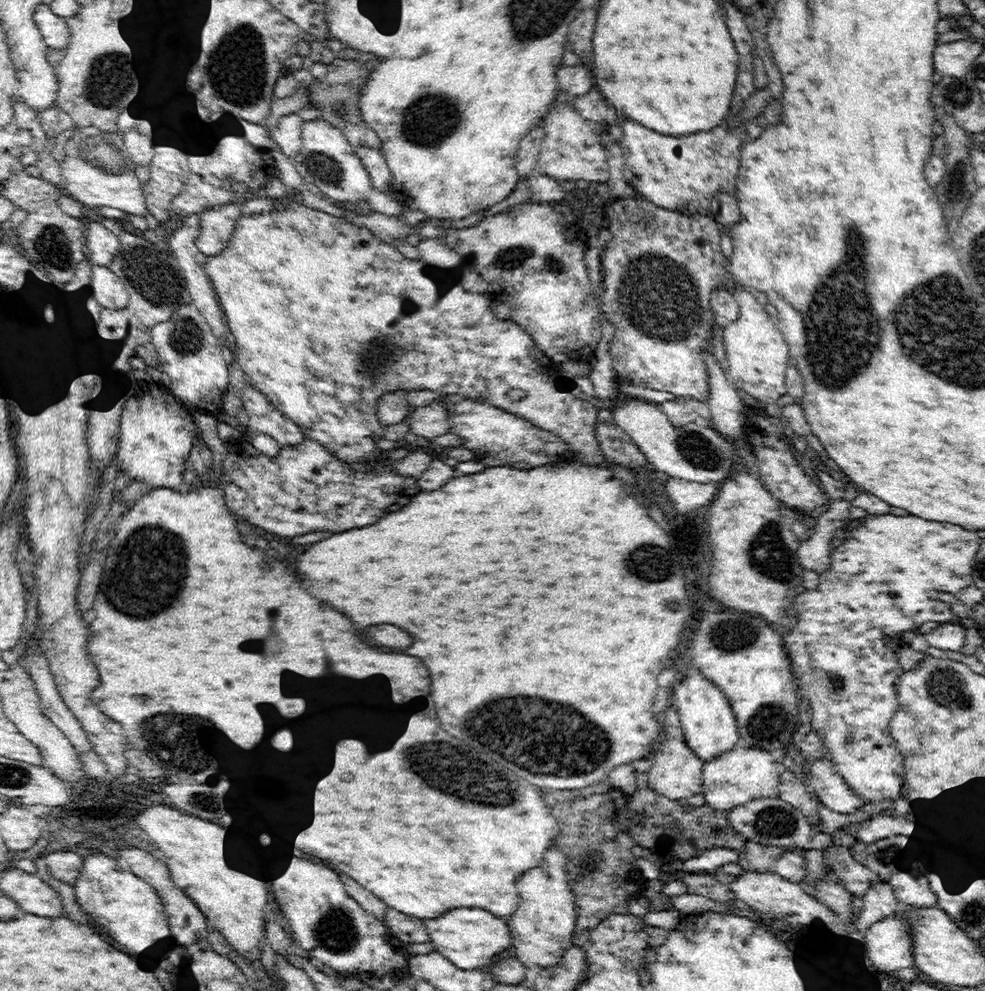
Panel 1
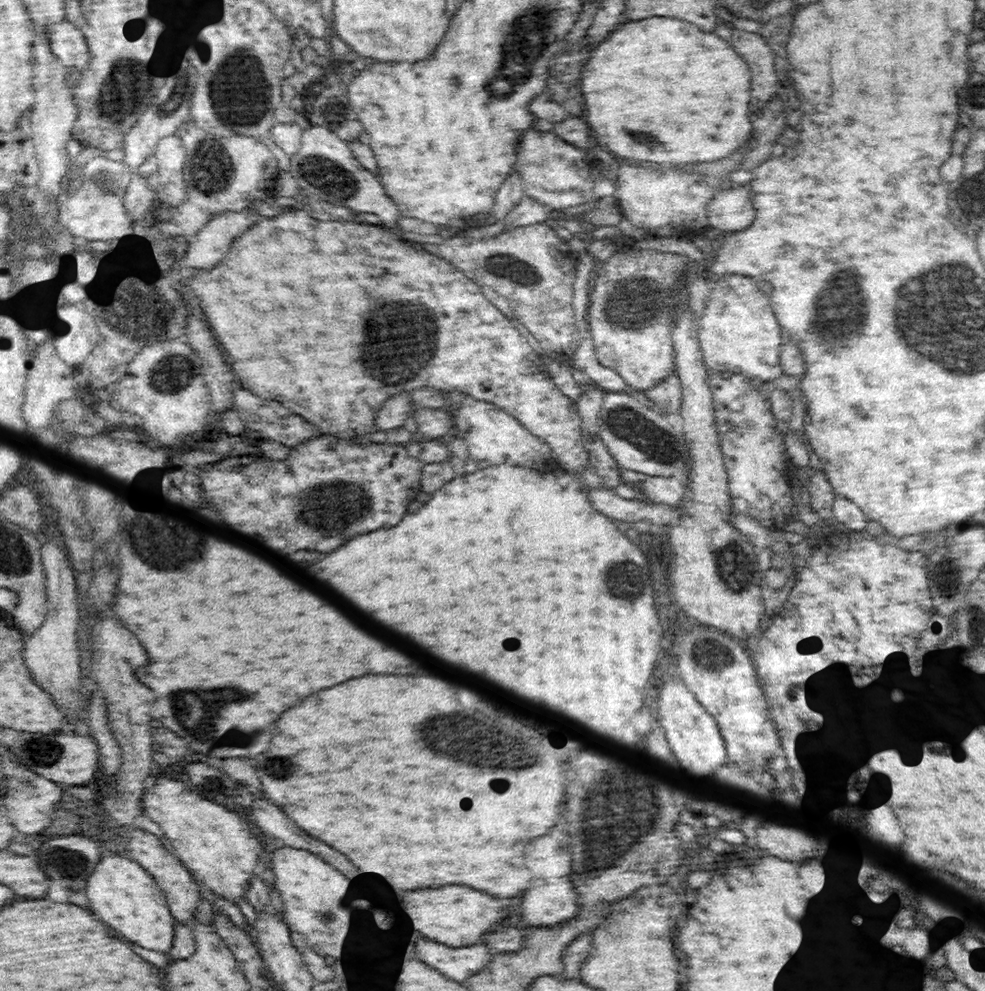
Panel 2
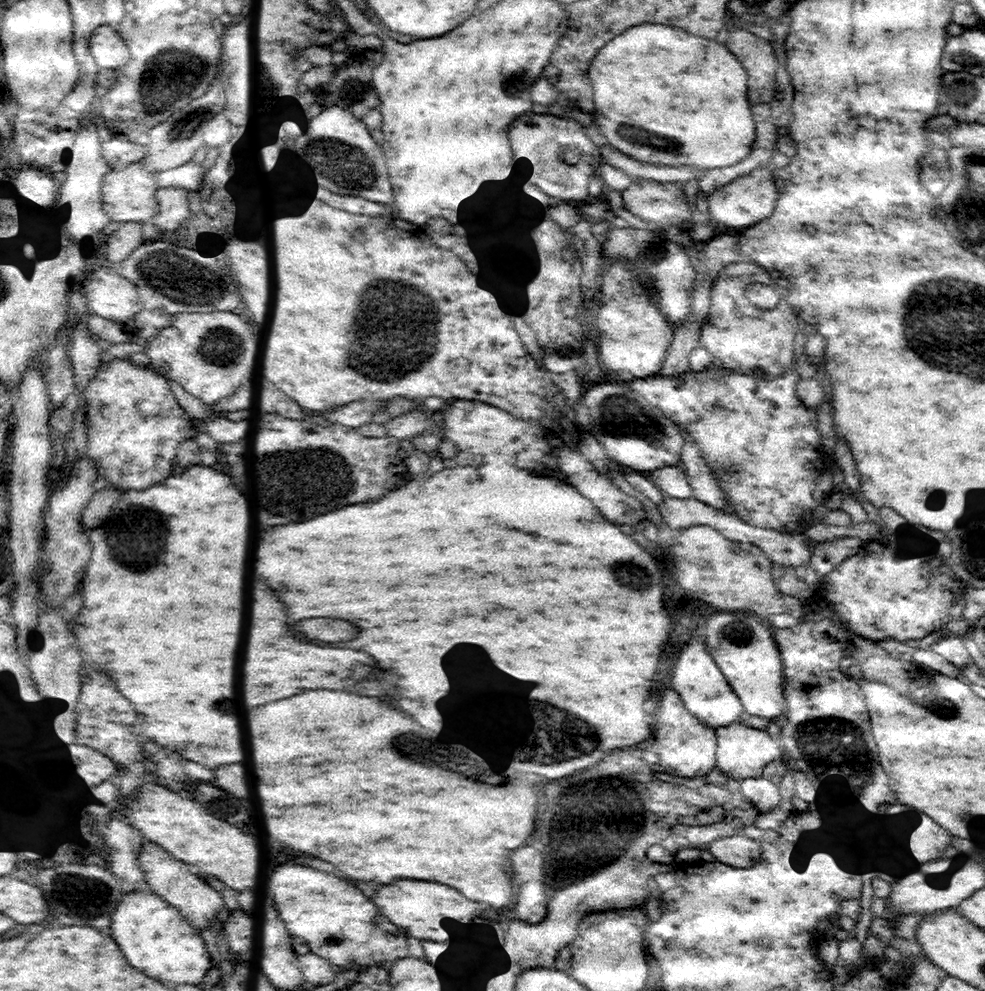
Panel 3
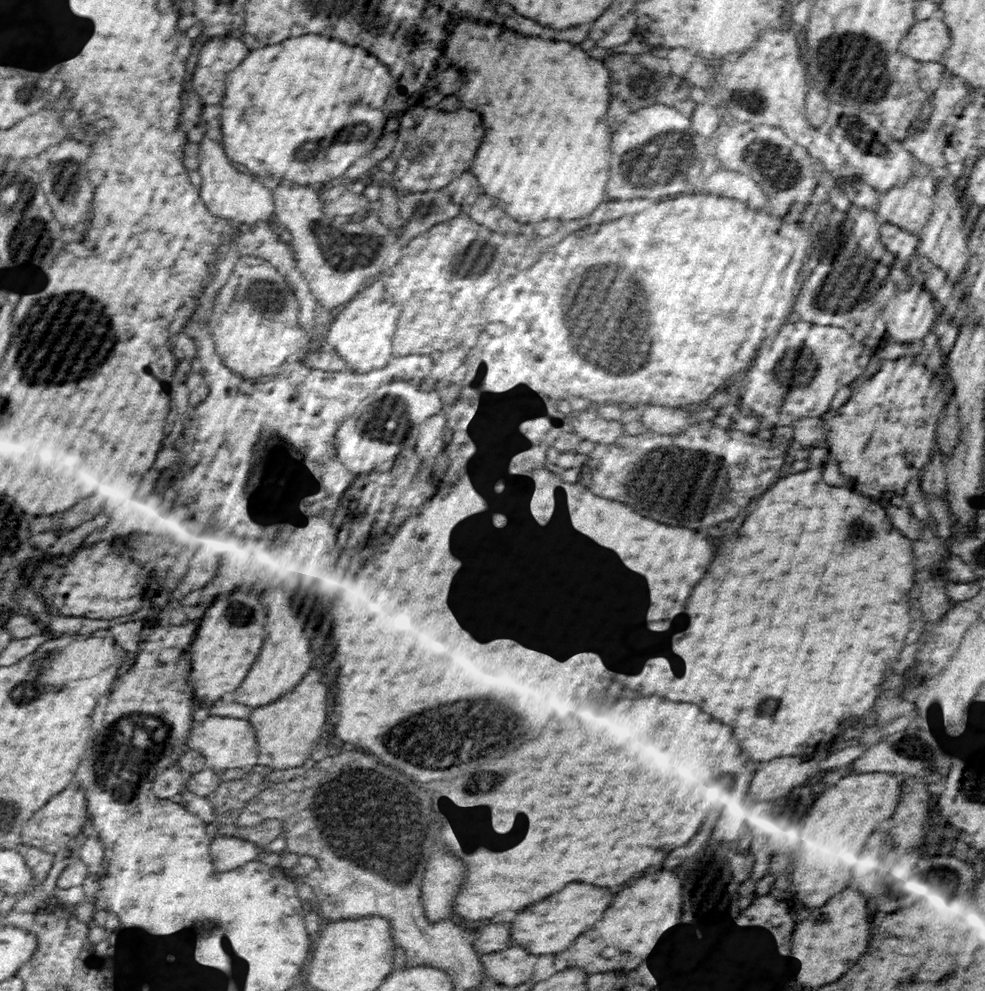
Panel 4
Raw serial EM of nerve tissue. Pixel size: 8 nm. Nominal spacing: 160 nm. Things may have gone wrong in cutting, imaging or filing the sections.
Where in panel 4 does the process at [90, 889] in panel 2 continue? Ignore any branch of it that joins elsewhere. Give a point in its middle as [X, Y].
[822, 948]

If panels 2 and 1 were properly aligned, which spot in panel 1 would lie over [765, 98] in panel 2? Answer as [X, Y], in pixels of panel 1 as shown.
[753, 76]

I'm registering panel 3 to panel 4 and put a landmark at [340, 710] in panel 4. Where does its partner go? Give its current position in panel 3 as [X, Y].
[640, 712]

